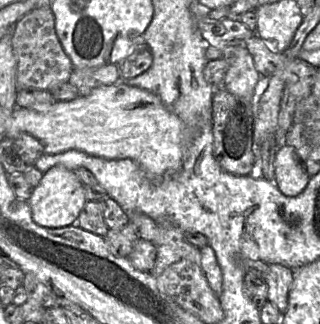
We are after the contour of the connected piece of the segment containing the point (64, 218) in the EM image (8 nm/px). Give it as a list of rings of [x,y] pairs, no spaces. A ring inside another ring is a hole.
[[[56,165],[47,170],[28,200],[33,220],[47,228],[61,228],[76,224],[87,199],[82,182],[73,170]]]

